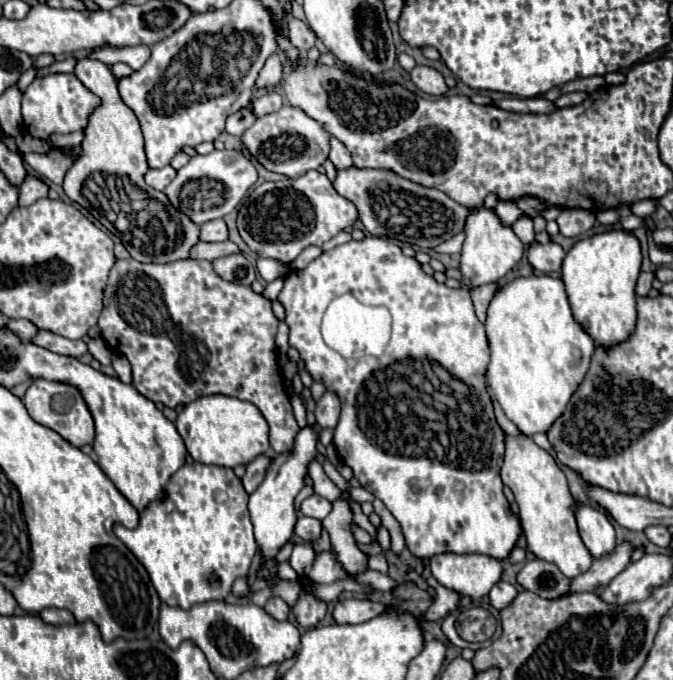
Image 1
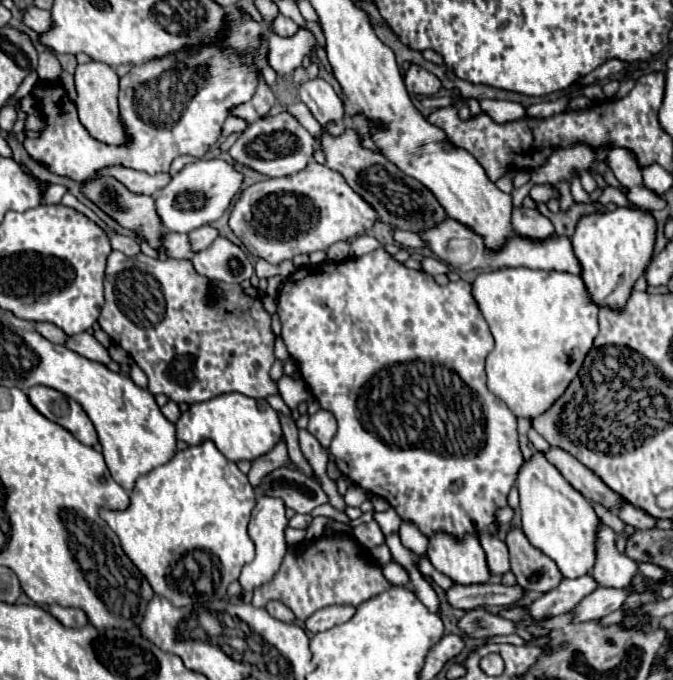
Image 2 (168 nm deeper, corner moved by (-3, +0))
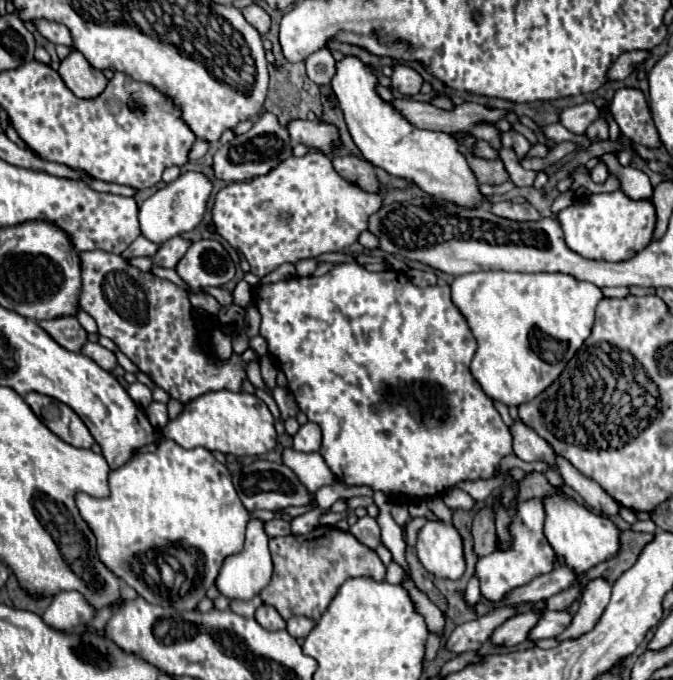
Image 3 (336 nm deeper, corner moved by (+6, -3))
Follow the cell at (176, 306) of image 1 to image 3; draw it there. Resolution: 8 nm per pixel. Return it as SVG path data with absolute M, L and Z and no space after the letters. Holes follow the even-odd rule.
M103 250L81 252L81 264L81 308L95 318L99 334L111 338L117 348L171 398L187 404L211 390L241 392L247 378L245 368L249 362L257 362L259 356L247 348L243 354L233 352L229 360L217 358L205 342L205 336L217 322L197 318L183 288L151 272L141 272L121 256L105 254Z

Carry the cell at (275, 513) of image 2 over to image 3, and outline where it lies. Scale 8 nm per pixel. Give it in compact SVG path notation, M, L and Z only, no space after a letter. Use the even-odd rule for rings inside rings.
M251 518L247 524L247 532L245 532L245 546L241 554L229 556L225 560L225 564L221 566L221 572L217 576L217 588L223 596L235 600L251 600L259 590L263 590L269 580L271 580L271 572L273 572L273 564L271 564L271 556L269 556L269 536L265 534L265 522L259 518Z

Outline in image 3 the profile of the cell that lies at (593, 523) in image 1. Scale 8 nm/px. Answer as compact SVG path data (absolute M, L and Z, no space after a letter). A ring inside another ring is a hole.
M605 578L589 580L581 596L581 606L575 612L571 626L557 640L577 638L579 634L589 632L601 618L605 606L609 604L609 594L611 594L611 582L605 582Z

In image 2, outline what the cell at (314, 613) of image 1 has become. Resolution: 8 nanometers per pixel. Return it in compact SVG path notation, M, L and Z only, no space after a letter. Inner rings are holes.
M326 533L314 541L298 543L288 549L280 571L276 577L254 589L252 605L266 607L268 599L278 599L286 603L296 615L296 619L306 621L314 611L330 605L352 605L386 591L390 583L382 575L382 567L370 557L370 553L358 545L358 541L348 533Z

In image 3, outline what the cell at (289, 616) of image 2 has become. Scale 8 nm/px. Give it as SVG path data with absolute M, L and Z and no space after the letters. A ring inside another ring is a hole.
M259 606L255 612L255 620L267 630L283 630L287 626L273 606Z

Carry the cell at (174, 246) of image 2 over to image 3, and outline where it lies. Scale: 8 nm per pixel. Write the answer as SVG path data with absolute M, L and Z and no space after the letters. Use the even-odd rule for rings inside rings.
M143 234L121 254L123 258L133 258L133 256L155 256L159 250L159 244L149 242Z

